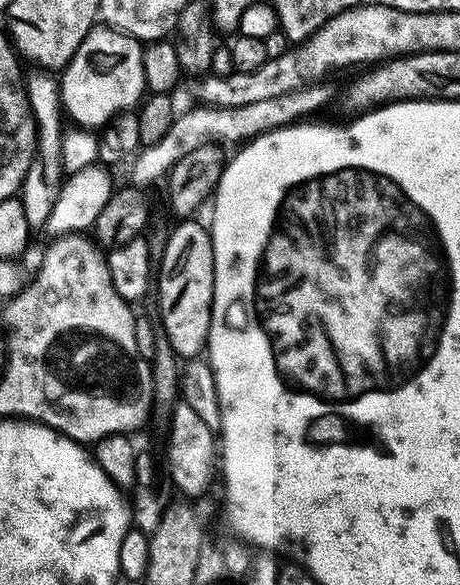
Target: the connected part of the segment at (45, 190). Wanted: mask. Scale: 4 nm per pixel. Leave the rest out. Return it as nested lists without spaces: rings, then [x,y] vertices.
[[[33,68],[29,75],[24,75],[25,95],[29,97],[31,112],[37,122],[37,151],[31,160],[31,168],[27,168],[27,176],[23,180],[19,197],[23,204],[23,212],[27,216],[30,228],[44,228],[59,198],[60,190],[67,175],[63,164],[63,140],[65,134],[61,130],[63,107],[59,82],[50,71],[44,68]]]

